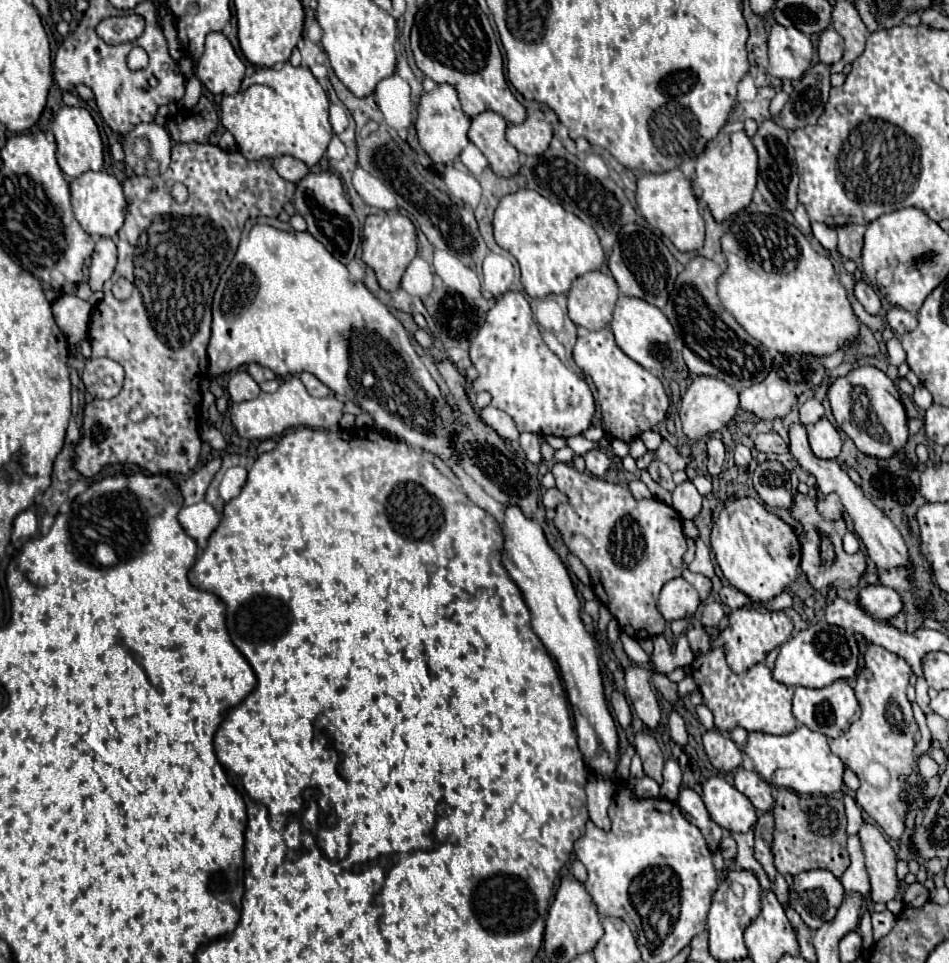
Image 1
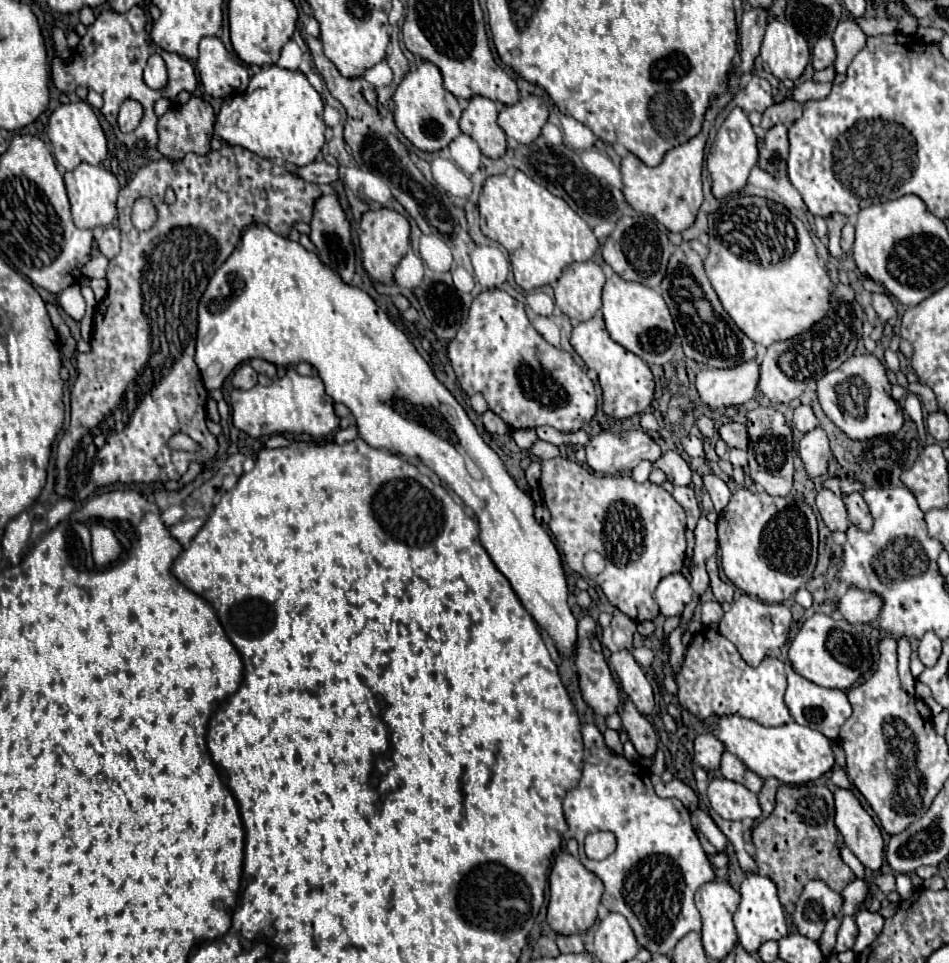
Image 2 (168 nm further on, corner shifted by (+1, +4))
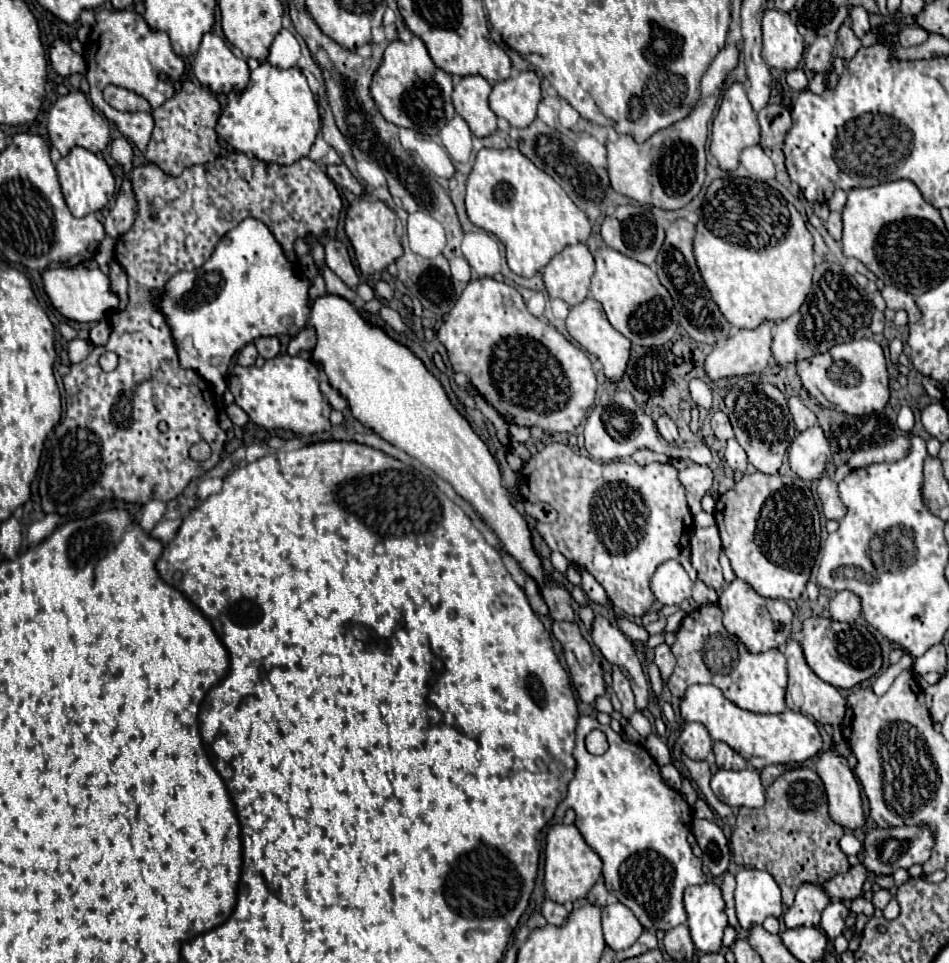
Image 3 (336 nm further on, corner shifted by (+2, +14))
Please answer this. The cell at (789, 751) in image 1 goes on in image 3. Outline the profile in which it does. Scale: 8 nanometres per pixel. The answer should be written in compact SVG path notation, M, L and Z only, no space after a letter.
M701 684L689 686L679 702L679 712L685 722L703 724L713 740L729 744L757 770L771 764L785 764L785 766L803 764L805 760L813 758L823 746L815 722L805 714L793 712L789 708L783 710L781 714L755 714L729 702L715 686L701 686Z

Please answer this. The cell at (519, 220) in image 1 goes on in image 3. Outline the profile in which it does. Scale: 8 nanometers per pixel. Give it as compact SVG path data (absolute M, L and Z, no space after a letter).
M481 148L467 176L465 210L469 220L495 234L507 252L511 272L531 278L561 252L561 248L585 242L591 234L591 224L567 192L543 170L539 170L525 154L515 148L493 150Z

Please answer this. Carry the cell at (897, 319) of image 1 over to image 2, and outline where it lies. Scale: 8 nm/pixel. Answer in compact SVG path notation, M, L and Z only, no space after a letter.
M872 294L872 306L874 306L874 310L882 322L888 322L888 320L898 316L896 306L888 294Z

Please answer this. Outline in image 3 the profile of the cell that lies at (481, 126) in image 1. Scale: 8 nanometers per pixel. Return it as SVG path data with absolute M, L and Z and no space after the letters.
M461 76L453 88L455 112L479 138L497 130L497 116L487 104L491 84L483 76Z

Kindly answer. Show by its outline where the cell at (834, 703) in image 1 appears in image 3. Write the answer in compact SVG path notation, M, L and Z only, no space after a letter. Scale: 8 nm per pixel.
M789 640L787 648L785 648L785 658L787 658L787 670L789 670L789 686L787 686L787 706L795 712L807 714L811 718L815 718L819 724L831 724L831 726L839 726L843 716L845 716L845 698L839 694L837 688L833 688L831 684L823 682L819 676L815 676L815 672L807 666L805 658L803 658L803 650L801 644L797 640Z

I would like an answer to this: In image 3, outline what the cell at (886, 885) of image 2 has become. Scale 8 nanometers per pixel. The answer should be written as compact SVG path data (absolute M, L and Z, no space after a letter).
M862 864L851 866L847 874L837 874L831 880L819 884L833 900L853 900L855 896L862 894L862 887L865 881L872 880L881 888L893 890L895 882L892 875L877 876L867 872Z

